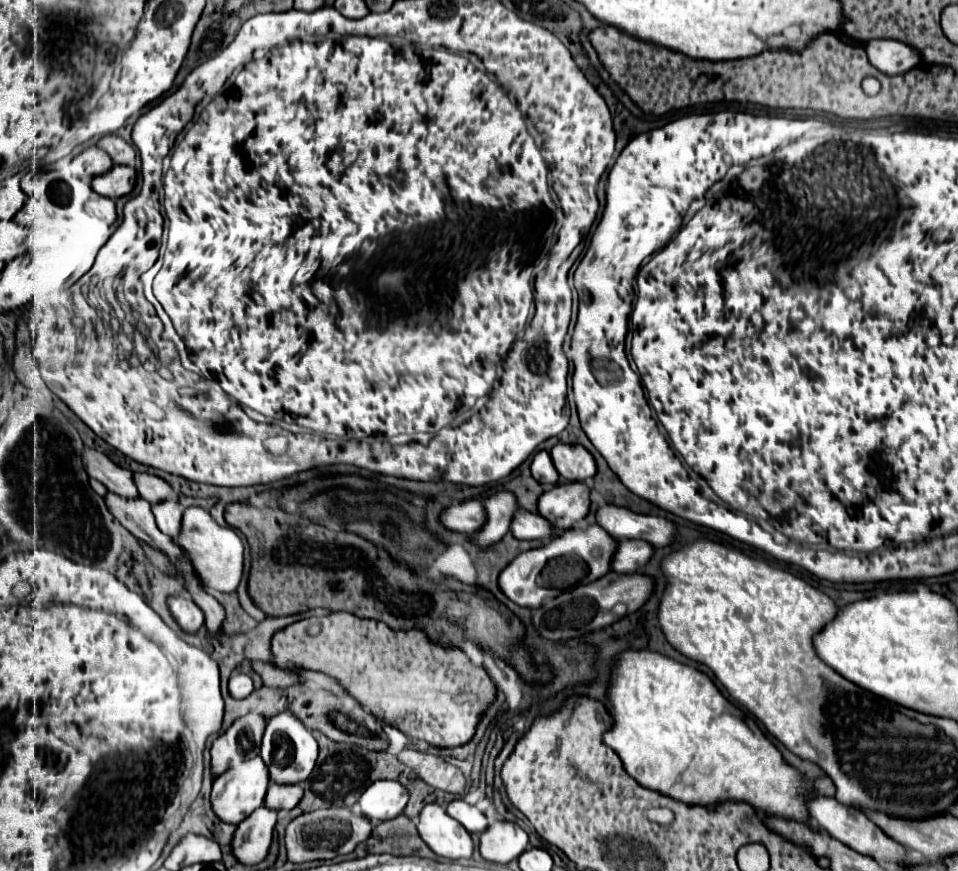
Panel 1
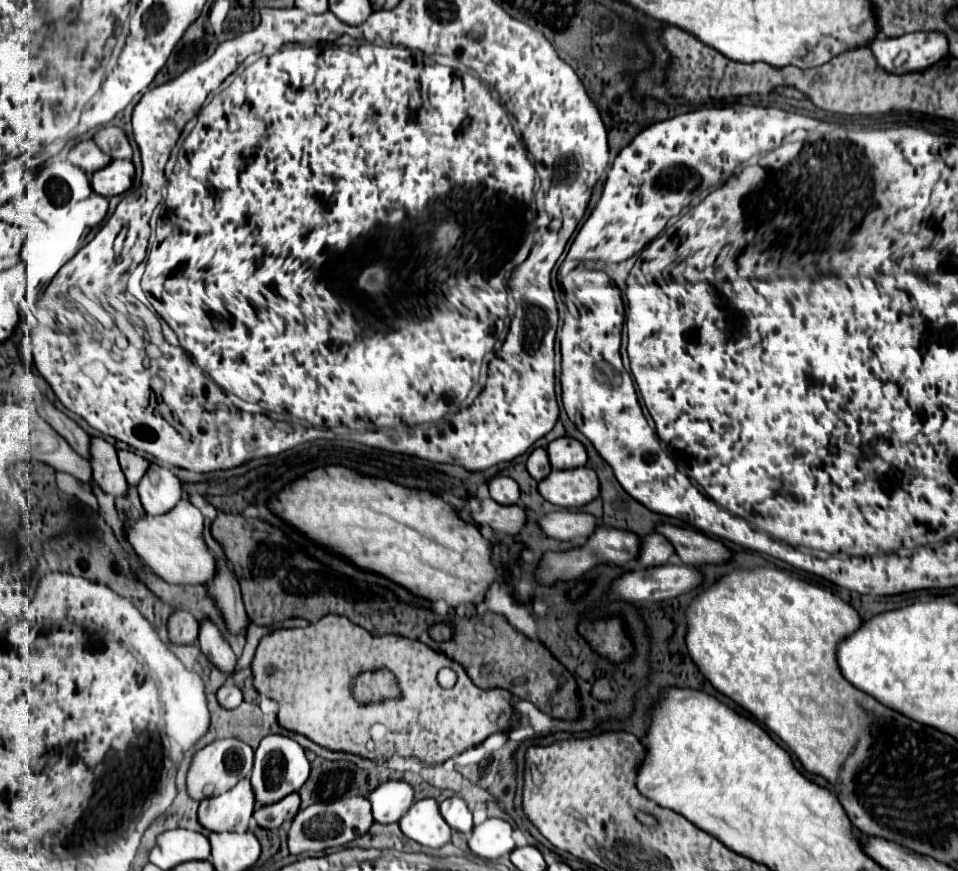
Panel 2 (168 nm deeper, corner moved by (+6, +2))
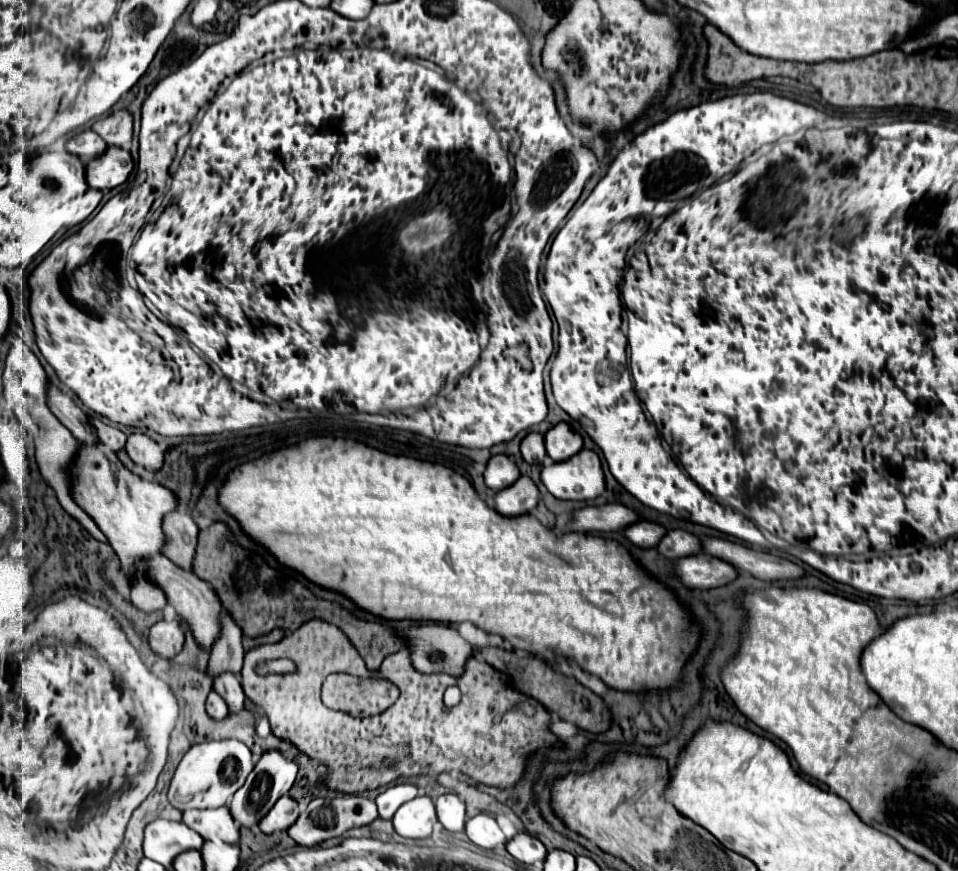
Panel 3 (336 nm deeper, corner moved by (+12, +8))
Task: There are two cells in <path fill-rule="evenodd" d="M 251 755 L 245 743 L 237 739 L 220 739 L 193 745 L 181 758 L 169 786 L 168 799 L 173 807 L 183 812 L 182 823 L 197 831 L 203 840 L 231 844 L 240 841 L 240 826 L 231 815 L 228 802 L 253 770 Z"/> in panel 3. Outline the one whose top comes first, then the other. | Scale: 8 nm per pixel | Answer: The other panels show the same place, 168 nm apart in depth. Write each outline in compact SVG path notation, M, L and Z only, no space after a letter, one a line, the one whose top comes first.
M237 739L207 740L193 745L181 758L173 774L168 790L169 802L181 812L189 809L217 808L228 804L234 793L245 784L247 776L253 770L254 762L251 755L251 750L245 746L245 743Z
M228 804L217 808L189 809L183 812L182 823L197 831L203 840L220 840L231 844L240 841L240 826Z

